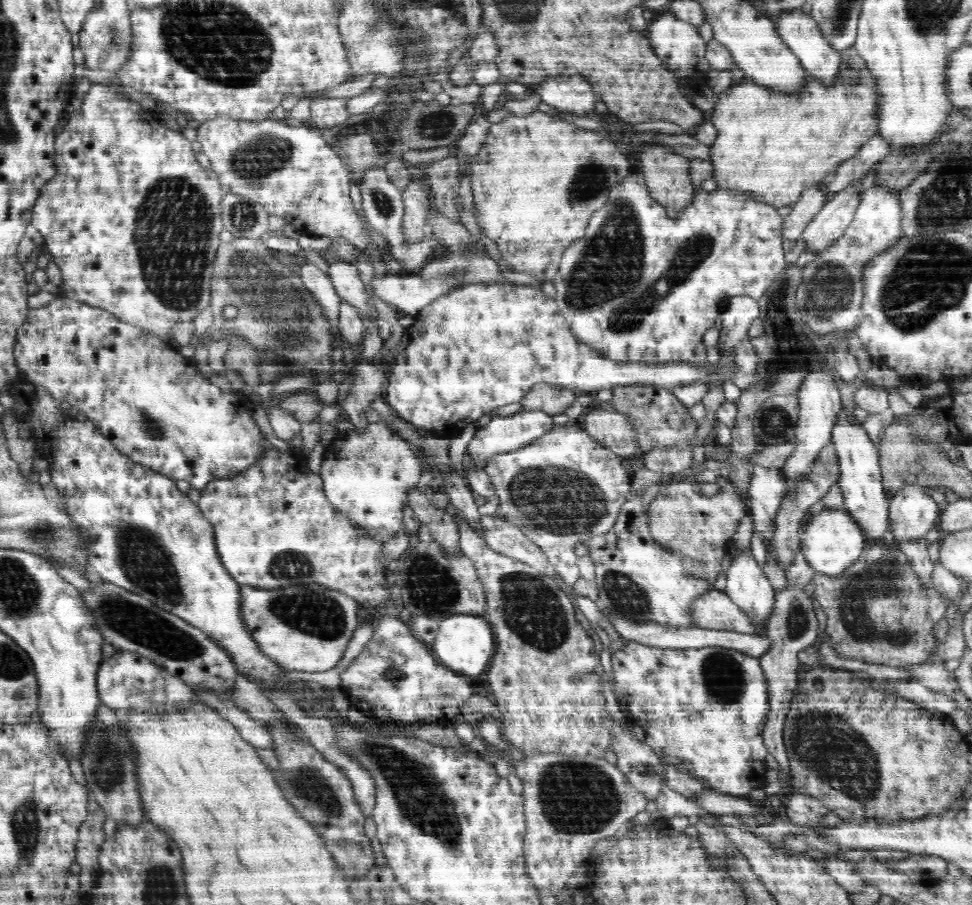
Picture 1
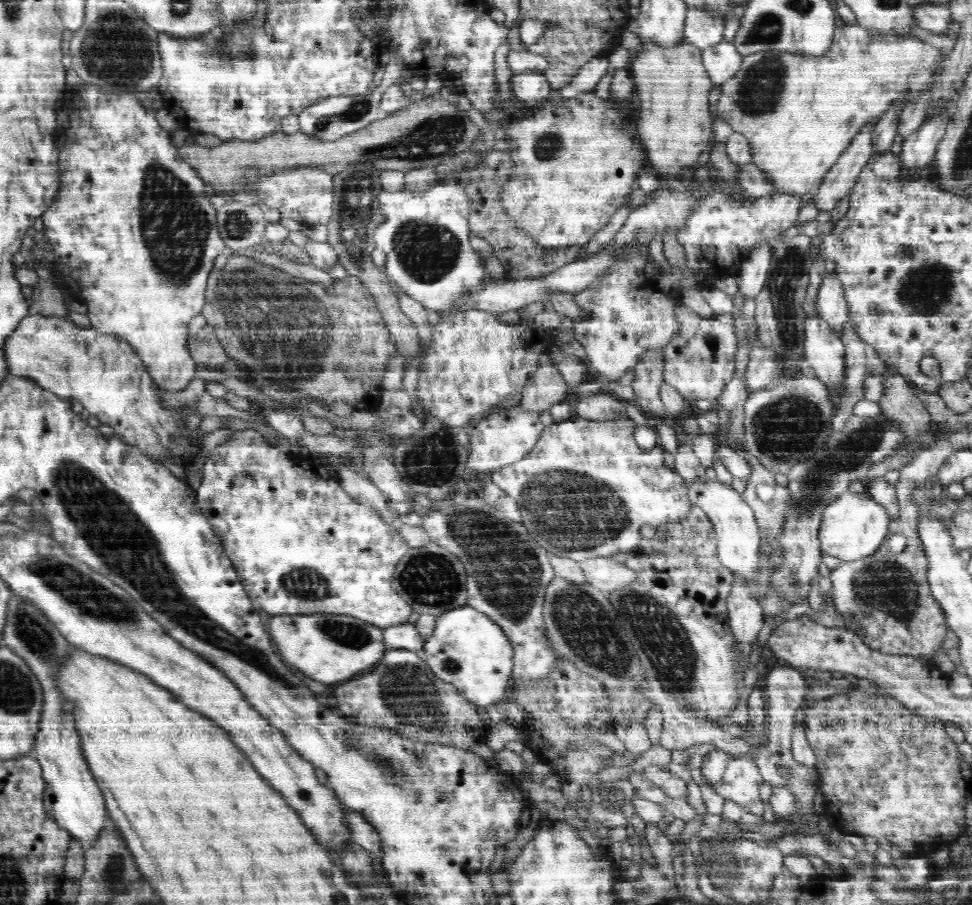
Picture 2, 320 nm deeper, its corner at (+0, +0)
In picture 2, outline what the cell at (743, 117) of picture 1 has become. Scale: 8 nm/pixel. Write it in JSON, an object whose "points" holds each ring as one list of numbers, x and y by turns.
{"points":[[844,25,844,27,836,28,830,50,825,55,818,56,818,58,798,53,774,52,744,56,741,70,737,76,728,80,728,82,724,82,724,85,721,86,721,96,717,104,716,116,722,121,728,122,735,132,742,134,746,141,749,142,752,151,752,164,756,165,756,168,765,174,765,178,772,185,772,188,776,189,776,192,802,196,807,192,813,192,819,188,830,168,836,164,840,155,844,153,844,150,847,150,847,147,851,145,852,140,862,132,864,126,874,125,896,102,910,103,914,98,918,98,922,92,931,90,930,87,933,86,932,76,938,72,938,64,942,62,942,56,947,56,946,54,930,44,921,42,917,38,904,38,903,41,896,41,895,37,876,37,876,35,868,33,868,31,865,31,858,25]]}

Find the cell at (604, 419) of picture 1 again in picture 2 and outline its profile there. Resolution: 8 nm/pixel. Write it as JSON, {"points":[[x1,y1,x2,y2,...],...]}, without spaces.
{"points":[[606,392,578,397,574,404,573,414,589,421,604,422,626,417,630,419,624,408,624,401,619,398,610,398]]}

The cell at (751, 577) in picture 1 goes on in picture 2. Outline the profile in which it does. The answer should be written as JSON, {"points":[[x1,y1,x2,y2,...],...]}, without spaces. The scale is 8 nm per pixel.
{"points":[[708,480,702,485,689,485,688,493,691,504,696,505,706,514,708,521,714,528,717,536,717,554,721,564,736,576,752,578,759,568,762,544,759,527,752,508,742,499,741,494,738,494,732,487,723,486,718,480,714,482]]}

